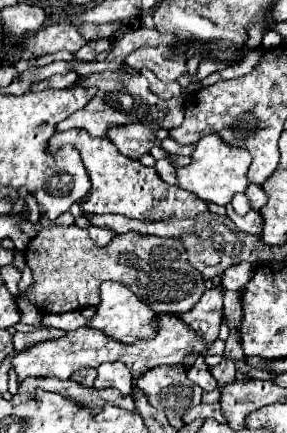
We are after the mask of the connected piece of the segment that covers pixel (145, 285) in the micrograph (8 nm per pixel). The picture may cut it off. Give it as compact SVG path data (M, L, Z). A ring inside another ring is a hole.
M50 224L50 226L44 226L42 230L38 231L36 238L30 240L30 244L26 248L26 264L30 266L30 270L34 274L34 288L24 296L28 296L30 302L34 306L38 306L38 310L42 310L44 314L72 312L72 310L96 306L100 302L100 284L106 280L114 280L114 282L128 286L140 300L150 304L150 308L154 308L158 314L182 314L182 312L190 310L206 290L202 276L198 276L198 272L194 272L194 268L190 268L186 248L180 240L140 236L136 232L118 234L106 248L98 248L90 240L88 230L82 230L76 226Z

